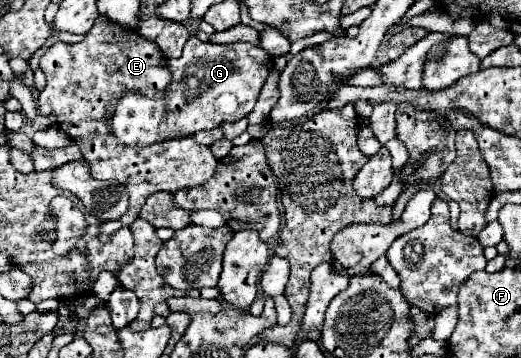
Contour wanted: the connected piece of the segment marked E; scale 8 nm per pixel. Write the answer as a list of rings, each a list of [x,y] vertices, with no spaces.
[[[97,17],[97,23],[93,25],[93,29],[87,33],[85,41],[77,43],[77,45],[69,45],[69,43],[61,43],[57,41],[55,45],[51,45],[43,57],[41,57],[41,69],[47,77],[47,85],[45,89],[39,93],[37,105],[41,115],[57,115],[59,127],[71,135],[71,139],[77,143],[77,137],[83,137],[79,143],[85,141],[85,161],[91,167],[91,175],[93,179],[113,179],[113,181],[121,181],[127,191],[129,191],[129,211],[125,213],[125,219],[121,219],[123,225],[131,225],[133,219],[139,217],[141,207],[145,205],[147,197],[157,193],[157,191],[169,191],[169,193],[177,193],[179,189],[185,187],[197,187],[201,183],[205,183],[205,179],[209,179],[213,175],[213,169],[217,165],[217,159],[213,157],[211,149],[207,145],[197,143],[193,137],[177,137],[177,139],[167,139],[163,143],[155,143],[149,147],[129,147],[123,145],[111,131],[109,127],[103,123],[103,119],[107,115],[115,113],[117,101],[127,93],[141,93],[147,97],[161,97],[165,93],[165,89],[171,83],[171,71],[169,67],[163,63],[167,57],[161,53],[159,45],[141,37],[137,33],[137,29],[127,29],[121,27],[113,21],[109,21],[107,17]]]

